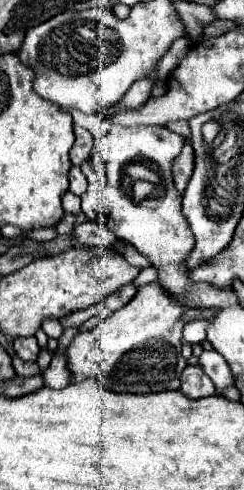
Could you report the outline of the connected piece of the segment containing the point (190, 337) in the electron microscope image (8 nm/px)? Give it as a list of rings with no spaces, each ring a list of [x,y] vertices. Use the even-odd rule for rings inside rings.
[[[191,321],[183,329],[183,341],[187,343],[203,343],[207,337],[207,321]]]

